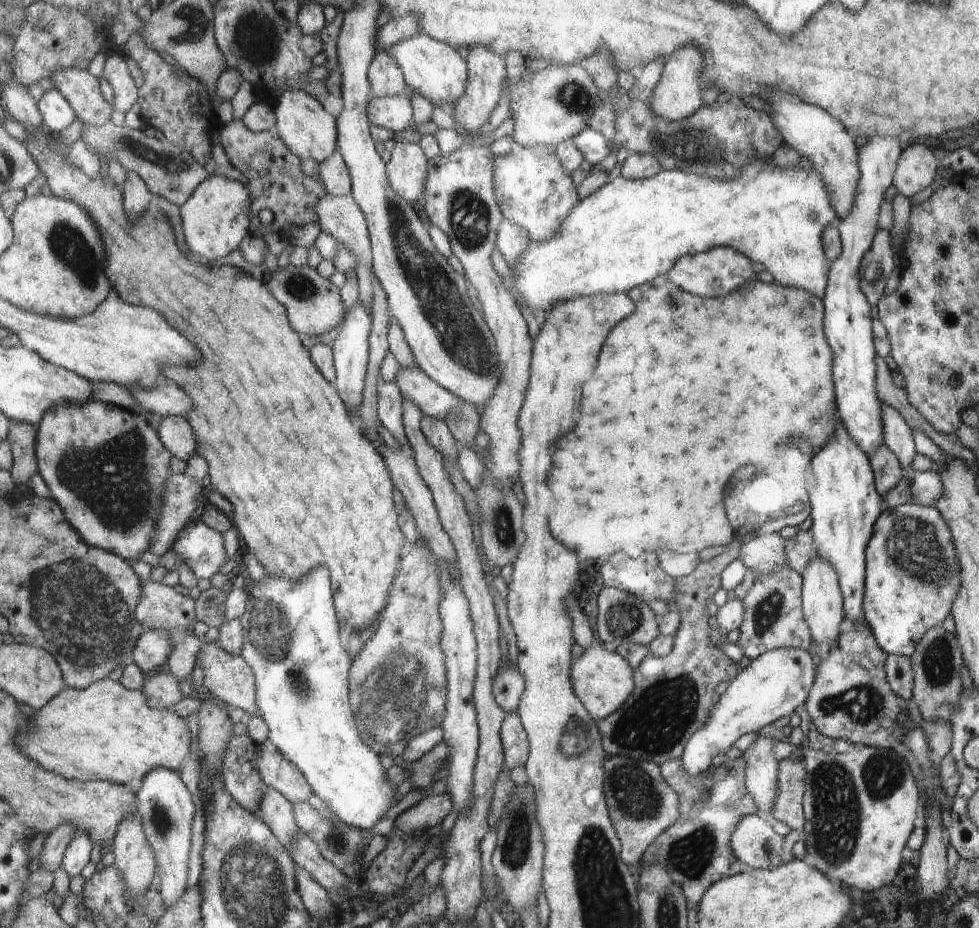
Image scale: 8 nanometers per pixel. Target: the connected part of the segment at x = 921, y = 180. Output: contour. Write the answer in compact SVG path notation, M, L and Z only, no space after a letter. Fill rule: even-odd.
M922 144L907 146L895 170L893 184L897 192L904 194L906 198L912 198L926 186L930 186L934 178L936 178L934 154Z

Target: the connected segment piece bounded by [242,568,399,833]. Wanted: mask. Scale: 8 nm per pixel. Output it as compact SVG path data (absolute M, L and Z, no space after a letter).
M316 568L316 572L312 572L312 576L308 576L308 580L298 580L298 582L290 582L286 578L278 578L276 574L272 576L270 572L265 572L260 582L248 581L246 586L248 591L248 610L246 616L242 618L244 628L246 628L246 640L244 640L244 648L242 656L251 665L252 672L255 673L256 685L256 708L258 715L266 722L268 727L269 739L276 748L280 750L288 758L294 762L296 766L307 777L307 783L311 785L316 796L327 804L328 810L336 819L344 821L348 826L355 826L363 832L372 830L376 826L376 822L380 822L382 816L386 816L386 812L392 808L392 804L396 805L397 785L390 782L388 778L388 769L384 768L381 756L378 756L368 744L364 744L360 736L359 729L356 728L355 716L352 716L351 699L350 699L350 658L340 642L340 624L336 620L336 612L332 606L332 592L330 592L330 580L328 580L328 570L326 568Z

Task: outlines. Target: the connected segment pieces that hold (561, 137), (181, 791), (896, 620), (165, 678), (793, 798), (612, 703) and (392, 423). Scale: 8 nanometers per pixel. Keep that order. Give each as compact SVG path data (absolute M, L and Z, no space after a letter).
M508 52L505 56L507 69L507 93L510 100L510 118L513 119L513 140L522 146L546 145L556 147L588 127L592 116L604 104L607 93L600 90L580 62L570 66L546 66L539 71L526 67L525 60Z
M156 768L158 772L150 772L142 788L136 793L136 804L144 820L144 826L150 838L156 858L158 858L159 876L158 887L168 906L174 906L188 890L190 878L190 856L194 844L194 824L198 806L194 794L184 784L180 772L170 768Z
M906 504L883 509L883 514L880 515L880 524L876 524L876 536L871 536L871 539L872 548L867 548L866 550L866 587L864 588L863 599L864 619L884 652L887 652L888 655L896 654L910 657L916 651L920 640L926 635L926 632L930 628L934 628L934 626L943 624L946 617L950 614L952 602L954 602L954 598L958 594L958 588L960 588L960 562L956 558L956 548L954 548L954 542L952 542L952 534L950 534L950 528L946 526L946 522L942 520L942 516L940 516L940 512L936 508L919 504Z
M169 668L160 670L146 680L144 694L148 696L148 702L152 708L160 710L174 708L176 704L180 704L186 698L180 680Z
M784 758L778 761L778 796L776 796L774 820L788 824L791 830L804 832L802 794L804 794L804 760Z
M599 643L590 645L579 658L573 660L571 679L576 696L596 721L616 712L635 690L634 669L631 664L619 652L610 652Z
M382 376L376 378L376 404L378 418L402 445L407 441L407 434L405 433L405 426L403 425L403 398L400 390L396 388L393 382L386 382Z

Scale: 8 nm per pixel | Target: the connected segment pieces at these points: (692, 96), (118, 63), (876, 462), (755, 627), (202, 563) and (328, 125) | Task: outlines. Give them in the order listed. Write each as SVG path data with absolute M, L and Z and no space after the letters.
M696 46L678 48L665 62L662 76L649 100L652 112L665 121L682 121L695 114L704 105L700 88L700 74L704 65L704 56Z
M119 52L105 58L105 68L103 77L105 77L112 86L116 93L116 102L114 102L114 110L120 112L130 112L140 100L140 89L132 72L130 66L126 62L127 58L124 53Z
M882 444L874 454L870 454L871 468L874 470L875 485L882 496L886 496L903 476L903 468L895 454Z
M784 566L782 570L766 576L758 576L741 600L744 606L744 620L740 625L738 646L750 660L758 659L763 652L775 648L814 649L814 638L810 626L803 616L803 575Z
M200 512L188 528L178 536L172 551L182 558L198 579L219 576L222 566L228 562L224 534L210 528Z
M288 88L279 94L274 101L276 117L273 131L284 141L284 144L299 157L300 162L312 158L314 162L324 162L336 150L336 120L322 107L320 101L300 88Z

